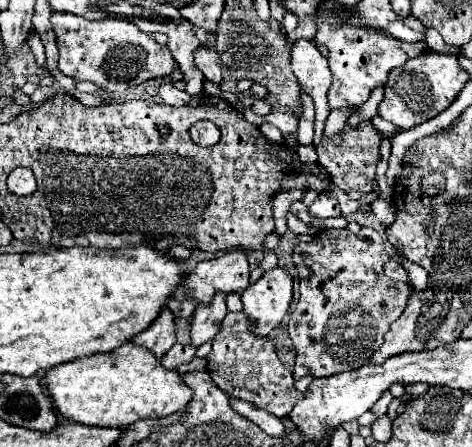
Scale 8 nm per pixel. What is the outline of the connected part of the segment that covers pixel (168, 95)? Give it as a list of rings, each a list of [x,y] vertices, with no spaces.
[[[162,84],[162,86],[158,88],[158,94],[160,94],[160,98],[164,100],[164,104],[170,104],[170,106],[184,106],[184,104],[188,104],[188,100],[190,100],[190,96],[188,96],[184,90],[174,88],[172,84]]]

